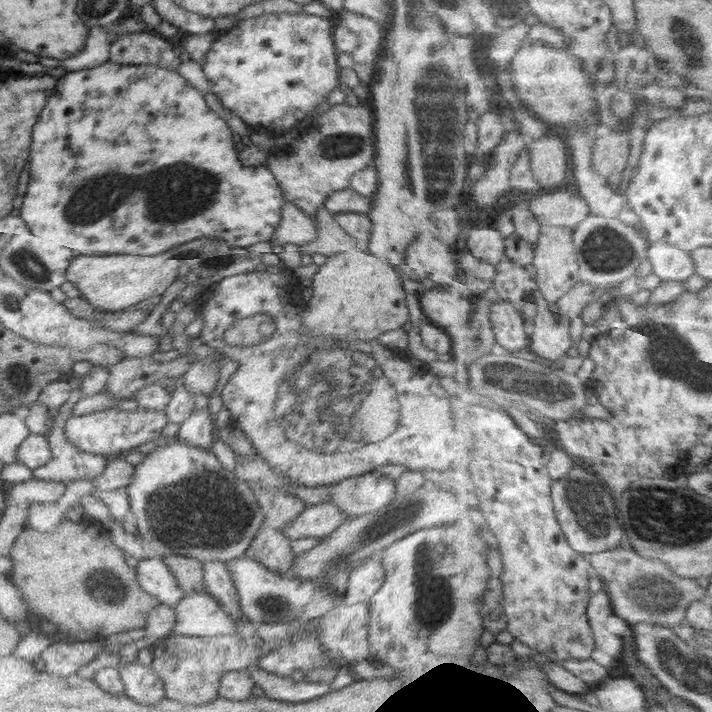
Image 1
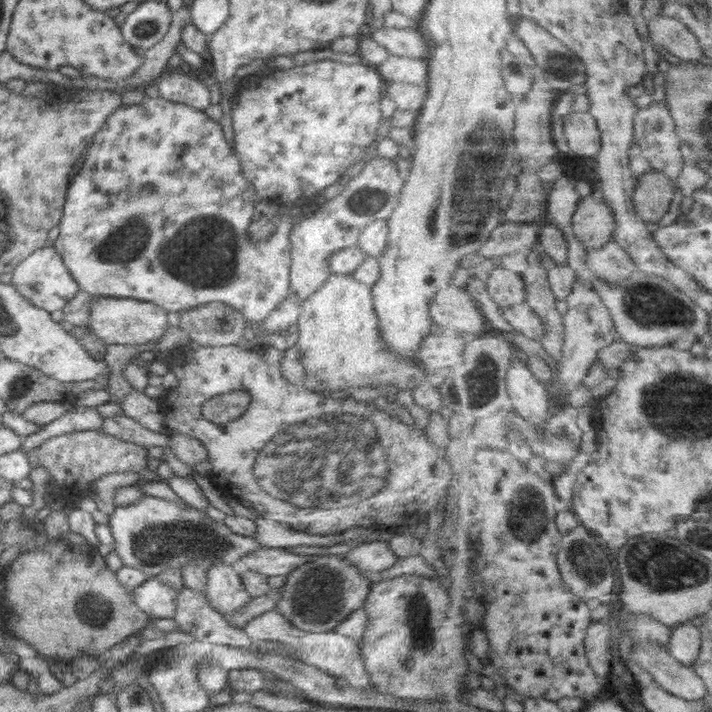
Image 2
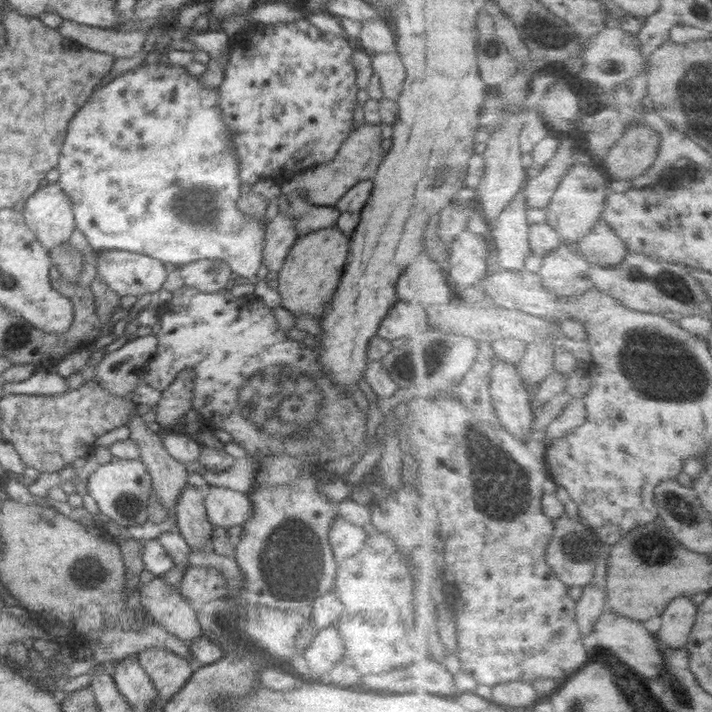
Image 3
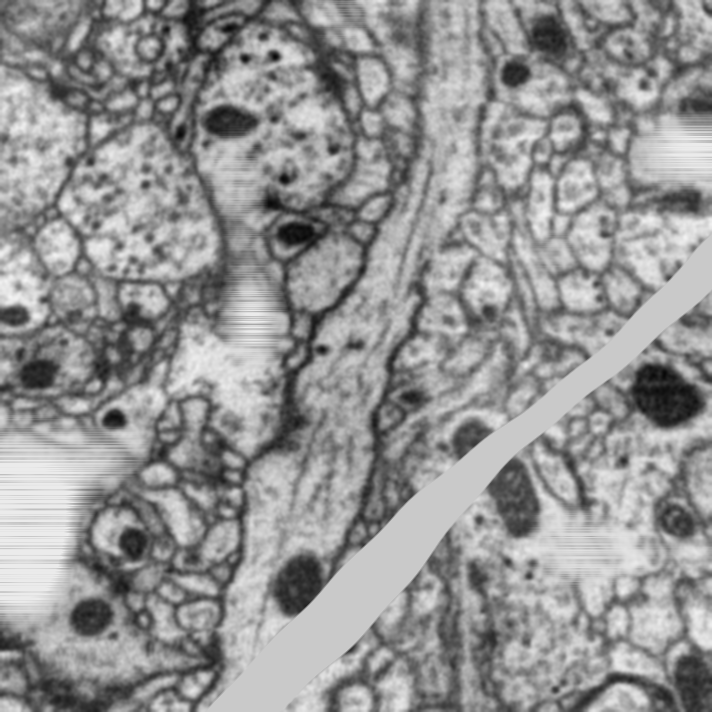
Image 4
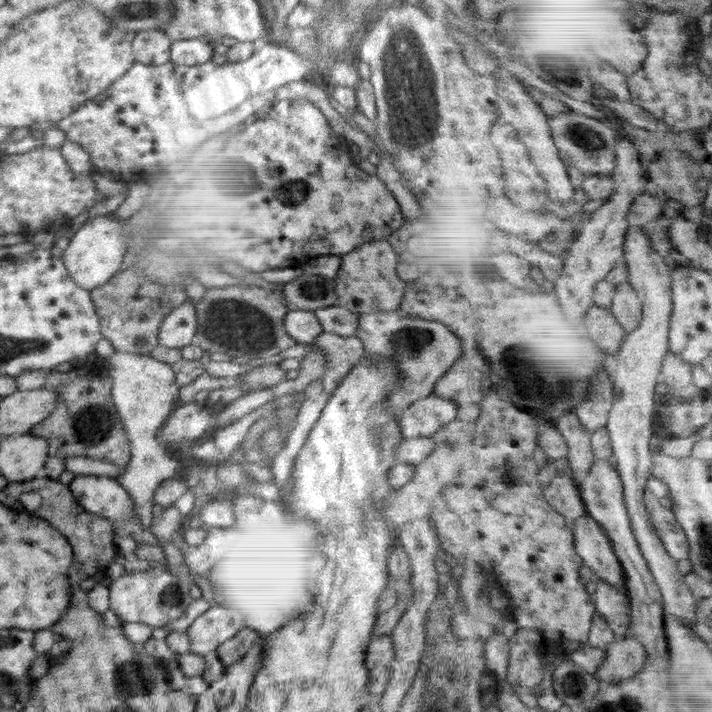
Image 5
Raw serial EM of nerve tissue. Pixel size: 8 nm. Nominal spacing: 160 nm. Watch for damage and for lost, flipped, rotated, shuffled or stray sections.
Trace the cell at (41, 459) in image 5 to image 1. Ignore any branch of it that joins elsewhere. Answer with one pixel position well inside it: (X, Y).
(9, 429)

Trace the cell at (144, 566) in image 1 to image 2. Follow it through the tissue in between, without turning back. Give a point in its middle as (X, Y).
(157, 599)

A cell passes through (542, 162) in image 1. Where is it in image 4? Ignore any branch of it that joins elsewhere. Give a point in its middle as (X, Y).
(592, 231)

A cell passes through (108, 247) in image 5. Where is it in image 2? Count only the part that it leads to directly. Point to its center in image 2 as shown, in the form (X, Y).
(41, 278)

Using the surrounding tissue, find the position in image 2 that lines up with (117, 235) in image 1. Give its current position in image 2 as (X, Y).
(143, 280)

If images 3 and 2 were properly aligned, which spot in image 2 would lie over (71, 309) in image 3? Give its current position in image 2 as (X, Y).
(79, 354)

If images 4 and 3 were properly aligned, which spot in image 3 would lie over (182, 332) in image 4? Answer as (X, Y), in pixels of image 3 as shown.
(178, 305)

